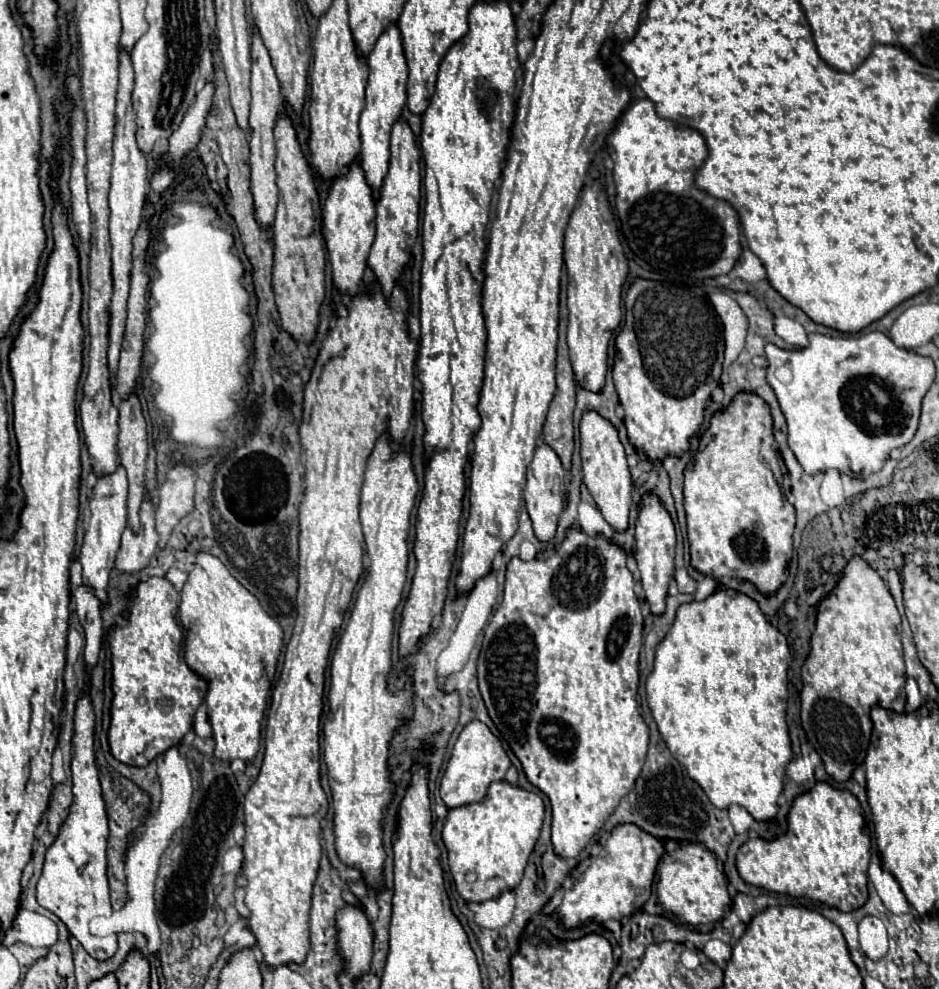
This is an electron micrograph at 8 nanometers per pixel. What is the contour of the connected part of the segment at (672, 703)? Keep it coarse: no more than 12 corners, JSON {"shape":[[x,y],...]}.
{"shape":[[755,600],[683,604],[647,702],[719,810],[775,822],[785,636]]}

